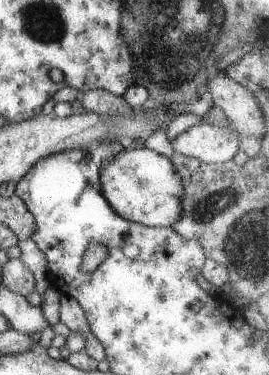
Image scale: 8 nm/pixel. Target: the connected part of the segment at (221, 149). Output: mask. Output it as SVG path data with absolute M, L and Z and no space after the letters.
M201 122L184 130L171 143L176 153L204 163L222 164L241 156L239 133L209 123Z

